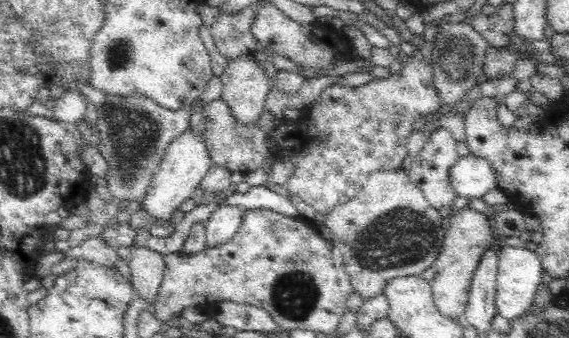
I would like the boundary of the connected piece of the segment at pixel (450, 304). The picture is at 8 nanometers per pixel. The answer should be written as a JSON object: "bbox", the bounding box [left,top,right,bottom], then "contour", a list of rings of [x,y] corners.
{"bbox":[431,204,500,321],"contour":[[[468,204],[457,208],[454,215],[447,218],[445,226],[442,249],[434,263],[437,267],[437,274],[431,281],[432,297],[444,315],[459,317],[464,321],[462,314],[475,270],[479,268],[479,264],[486,254],[491,253],[491,250],[498,250],[500,241],[497,232],[493,229],[491,217],[475,210]]]}

